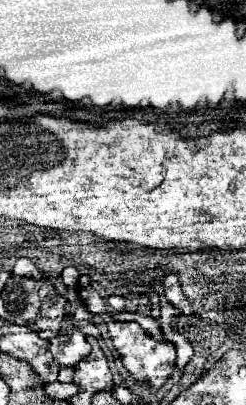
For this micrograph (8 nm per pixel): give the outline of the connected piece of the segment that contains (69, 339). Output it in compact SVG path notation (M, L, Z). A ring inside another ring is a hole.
M79 328L61 330L49 344L49 352L53 354L59 366L75 366L81 358L89 354L91 346L85 340L85 334Z

